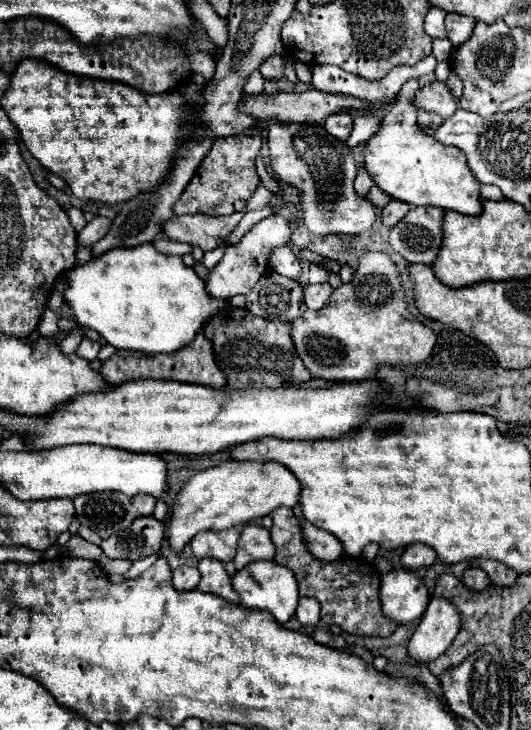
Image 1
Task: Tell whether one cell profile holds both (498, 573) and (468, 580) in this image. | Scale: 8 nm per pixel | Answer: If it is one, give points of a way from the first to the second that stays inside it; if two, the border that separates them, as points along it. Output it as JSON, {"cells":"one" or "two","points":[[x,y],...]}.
{"cells":"two","points":[[479,566],[481,569],[483,569],[483,571],[487,572],[487,575],[489,576],[489,579],[491,580],[492,584]]}

